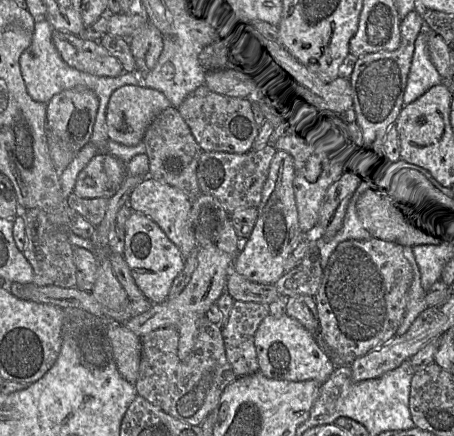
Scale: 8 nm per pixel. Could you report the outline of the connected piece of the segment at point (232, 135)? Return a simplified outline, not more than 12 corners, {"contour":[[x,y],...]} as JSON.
{"contour":[[201,85],[177,108],[204,151],[245,153],[259,126],[246,97]]}

